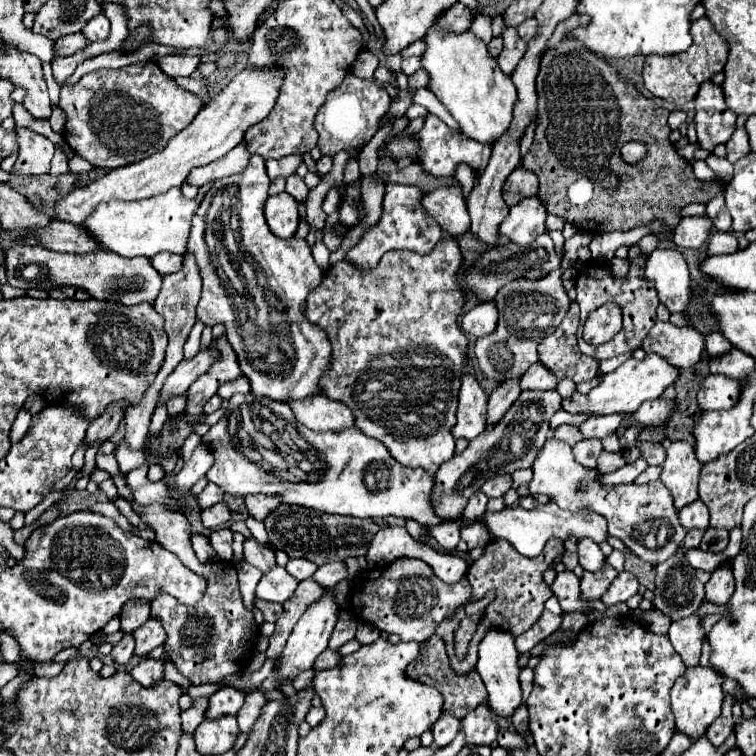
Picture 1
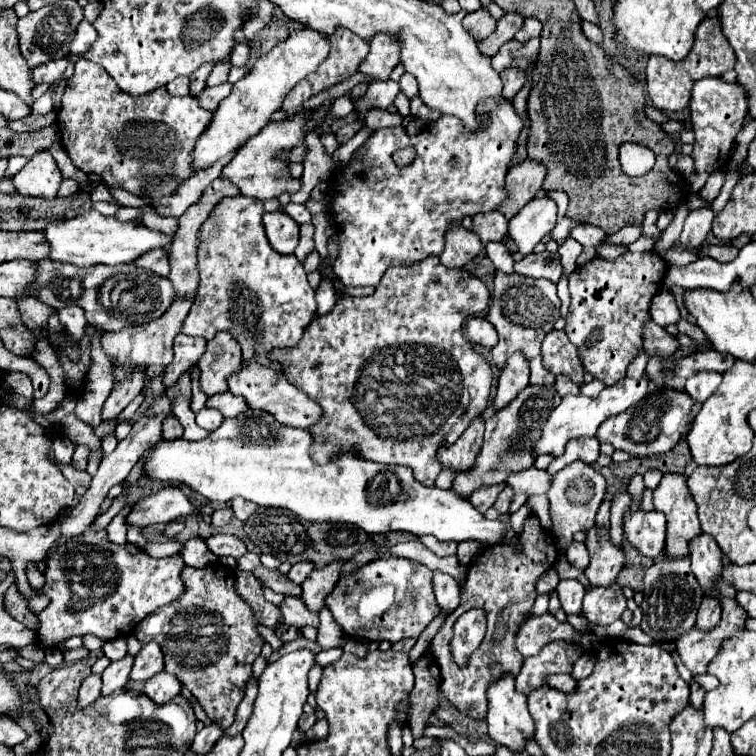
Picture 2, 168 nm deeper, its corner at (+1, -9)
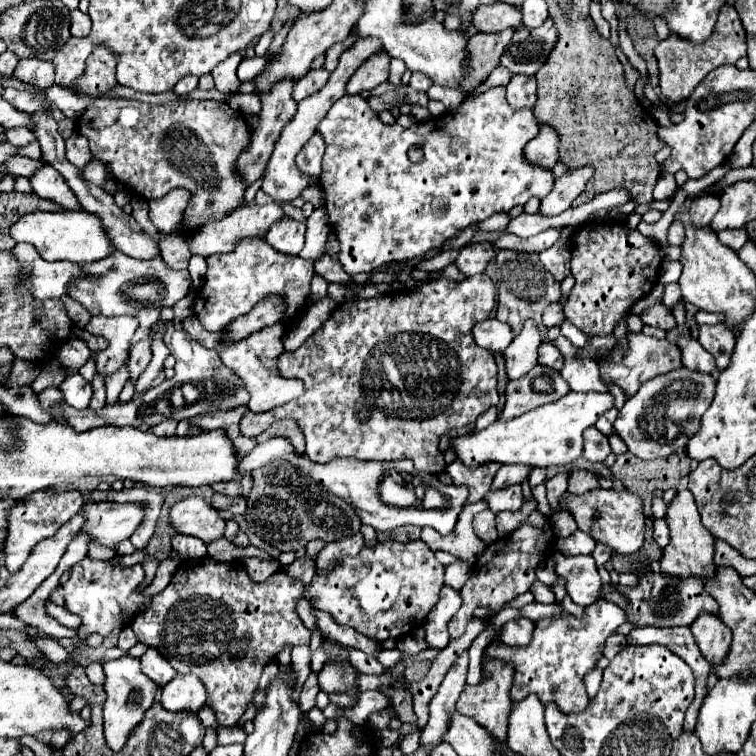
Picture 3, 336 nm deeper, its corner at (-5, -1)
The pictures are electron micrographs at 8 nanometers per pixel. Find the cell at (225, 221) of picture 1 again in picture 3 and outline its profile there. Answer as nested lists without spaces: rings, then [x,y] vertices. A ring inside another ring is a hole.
[[[243,237],[231,253],[215,253],[207,257],[205,283],[193,309],[201,325],[211,333],[219,333],[229,321],[251,311],[261,299],[273,295],[285,299],[285,317],[299,317],[307,307],[311,277],[313,261],[275,251],[263,237]]]

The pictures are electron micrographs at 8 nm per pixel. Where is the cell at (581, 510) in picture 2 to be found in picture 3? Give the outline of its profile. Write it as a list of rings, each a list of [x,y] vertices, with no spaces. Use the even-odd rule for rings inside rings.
[[[571,469],[569,471],[567,493],[583,495],[583,493],[587,493],[591,489],[597,489],[597,487],[599,487],[597,473],[591,473],[591,471],[585,471],[585,469]]]

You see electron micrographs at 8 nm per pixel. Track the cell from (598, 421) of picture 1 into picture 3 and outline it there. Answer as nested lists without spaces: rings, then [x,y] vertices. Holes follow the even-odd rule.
[[[675,369],[647,381],[633,397],[629,397],[615,421],[615,433],[625,441],[629,451],[639,459],[657,459],[675,453],[685,447],[697,433],[701,415],[707,411],[711,397],[715,395],[715,377],[695,373],[689,369]],[[657,417],[657,423],[655,423]],[[665,423],[675,423],[679,435],[675,439],[665,437]]]

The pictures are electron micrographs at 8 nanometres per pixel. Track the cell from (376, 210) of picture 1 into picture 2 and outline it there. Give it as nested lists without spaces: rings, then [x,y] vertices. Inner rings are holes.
[[[321,281],[319,289],[317,289],[317,315],[329,313],[335,305],[335,289],[331,285],[331,281]]]

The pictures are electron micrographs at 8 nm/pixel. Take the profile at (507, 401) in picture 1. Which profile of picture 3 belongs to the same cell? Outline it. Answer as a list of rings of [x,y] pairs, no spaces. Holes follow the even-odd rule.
[[[525,321],[523,331],[503,351],[509,379],[521,379],[537,365],[537,347],[541,345],[535,321]]]

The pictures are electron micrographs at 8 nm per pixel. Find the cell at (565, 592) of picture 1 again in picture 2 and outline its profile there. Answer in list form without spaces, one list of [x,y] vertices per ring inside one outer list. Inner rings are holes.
[[[561,579],[557,585],[557,593],[561,599],[561,607],[565,613],[579,613],[585,597],[585,587],[577,579]]]

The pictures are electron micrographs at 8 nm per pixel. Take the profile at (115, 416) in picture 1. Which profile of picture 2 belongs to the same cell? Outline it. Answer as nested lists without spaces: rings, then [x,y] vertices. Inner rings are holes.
[[[133,369],[133,377],[129,381],[121,381],[121,385],[113,385],[113,391],[109,399],[103,405],[103,421],[119,417],[119,413],[139,395],[143,389],[143,379],[145,379],[145,369]]]

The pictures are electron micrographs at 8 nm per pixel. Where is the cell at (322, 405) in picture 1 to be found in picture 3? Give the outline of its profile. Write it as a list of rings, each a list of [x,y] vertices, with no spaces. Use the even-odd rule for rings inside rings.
[[[189,317],[183,321],[183,329],[189,333],[189,337],[193,337],[195,341],[207,345],[209,349],[217,349],[221,361],[233,369],[233,373],[237,377],[241,377],[241,381],[245,383],[245,389],[249,391],[251,395],[251,401],[249,401],[249,409],[253,413],[265,413],[265,411],[271,411],[279,405],[285,405],[293,399],[299,399],[303,395],[303,381],[301,379],[287,379],[279,373],[279,367],[277,367],[277,355],[283,351],[283,333],[285,333],[285,327],[281,323],[275,323],[275,325],[269,325],[265,329],[261,329],[259,333],[253,333],[251,337],[247,337],[245,341],[239,341],[239,343],[219,343],[219,333],[207,333],[207,329],[203,329],[199,325],[199,319],[197,317]]]

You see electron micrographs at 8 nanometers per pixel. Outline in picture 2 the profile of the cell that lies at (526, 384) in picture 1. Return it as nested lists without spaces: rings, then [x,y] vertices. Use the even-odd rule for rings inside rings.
[[[535,357],[529,363],[531,363],[531,383],[533,385],[553,385],[555,383],[555,375],[543,367],[541,357]]]

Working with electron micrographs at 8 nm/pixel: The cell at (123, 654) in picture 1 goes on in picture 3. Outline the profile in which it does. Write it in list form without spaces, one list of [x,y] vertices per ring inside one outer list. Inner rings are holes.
[[[123,655],[121,659],[115,661],[107,661],[103,665],[105,671],[105,693],[107,693],[107,701],[103,705],[103,717],[105,717],[105,739],[107,745],[111,749],[123,749],[131,729],[135,729],[135,725],[143,719],[145,709],[149,709],[149,705],[153,705],[155,701],[155,691],[157,685],[139,669],[139,659],[131,657],[131,655]]]

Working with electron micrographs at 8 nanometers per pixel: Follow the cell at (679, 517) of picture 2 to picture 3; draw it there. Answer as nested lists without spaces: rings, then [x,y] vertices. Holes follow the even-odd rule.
[[[689,489],[677,491],[675,499],[667,505],[667,515],[665,521],[671,529],[671,541],[663,549],[663,557],[659,559],[659,567],[667,575],[677,575],[677,577],[687,577],[687,575],[697,575],[697,577],[707,577],[711,573],[711,563],[715,555],[715,537],[711,531],[701,523],[695,497]]]

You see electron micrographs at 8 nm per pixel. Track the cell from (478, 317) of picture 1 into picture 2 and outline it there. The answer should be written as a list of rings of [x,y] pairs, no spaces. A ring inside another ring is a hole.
[[[471,317],[467,321],[467,339],[471,343],[491,349],[497,345],[497,331],[493,329],[493,325],[489,325],[485,317]]]

